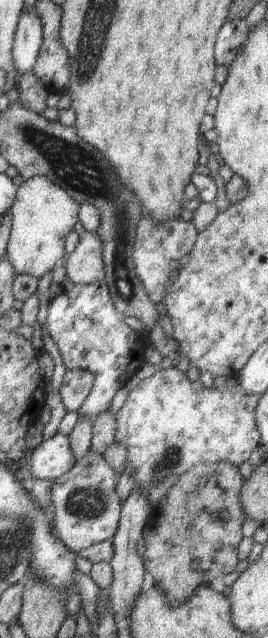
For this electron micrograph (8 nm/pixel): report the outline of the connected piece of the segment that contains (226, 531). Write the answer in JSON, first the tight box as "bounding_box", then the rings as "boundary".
{"bounding_box":[141,462,246,607],"boundary":[[[231,462],[200,463],[183,472],[162,502],[151,511],[143,528],[142,538],[146,550],[141,557],[145,572],[154,577],[153,586],[165,594],[166,602],[172,607],[186,602],[200,585],[209,584],[213,578],[223,578],[236,570],[239,562],[238,545],[243,538],[242,525],[246,520],[239,497],[243,484],[243,476]]]}

